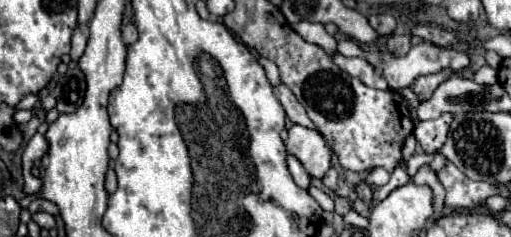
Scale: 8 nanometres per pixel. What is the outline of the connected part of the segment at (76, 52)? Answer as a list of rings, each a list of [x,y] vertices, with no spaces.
[[[77,27],[75,33],[73,33],[73,39],[71,39],[71,51],[69,51],[69,57],[71,57],[73,61],[77,61],[77,59],[83,55],[85,43],[87,43],[87,37],[85,37],[83,31]]]

